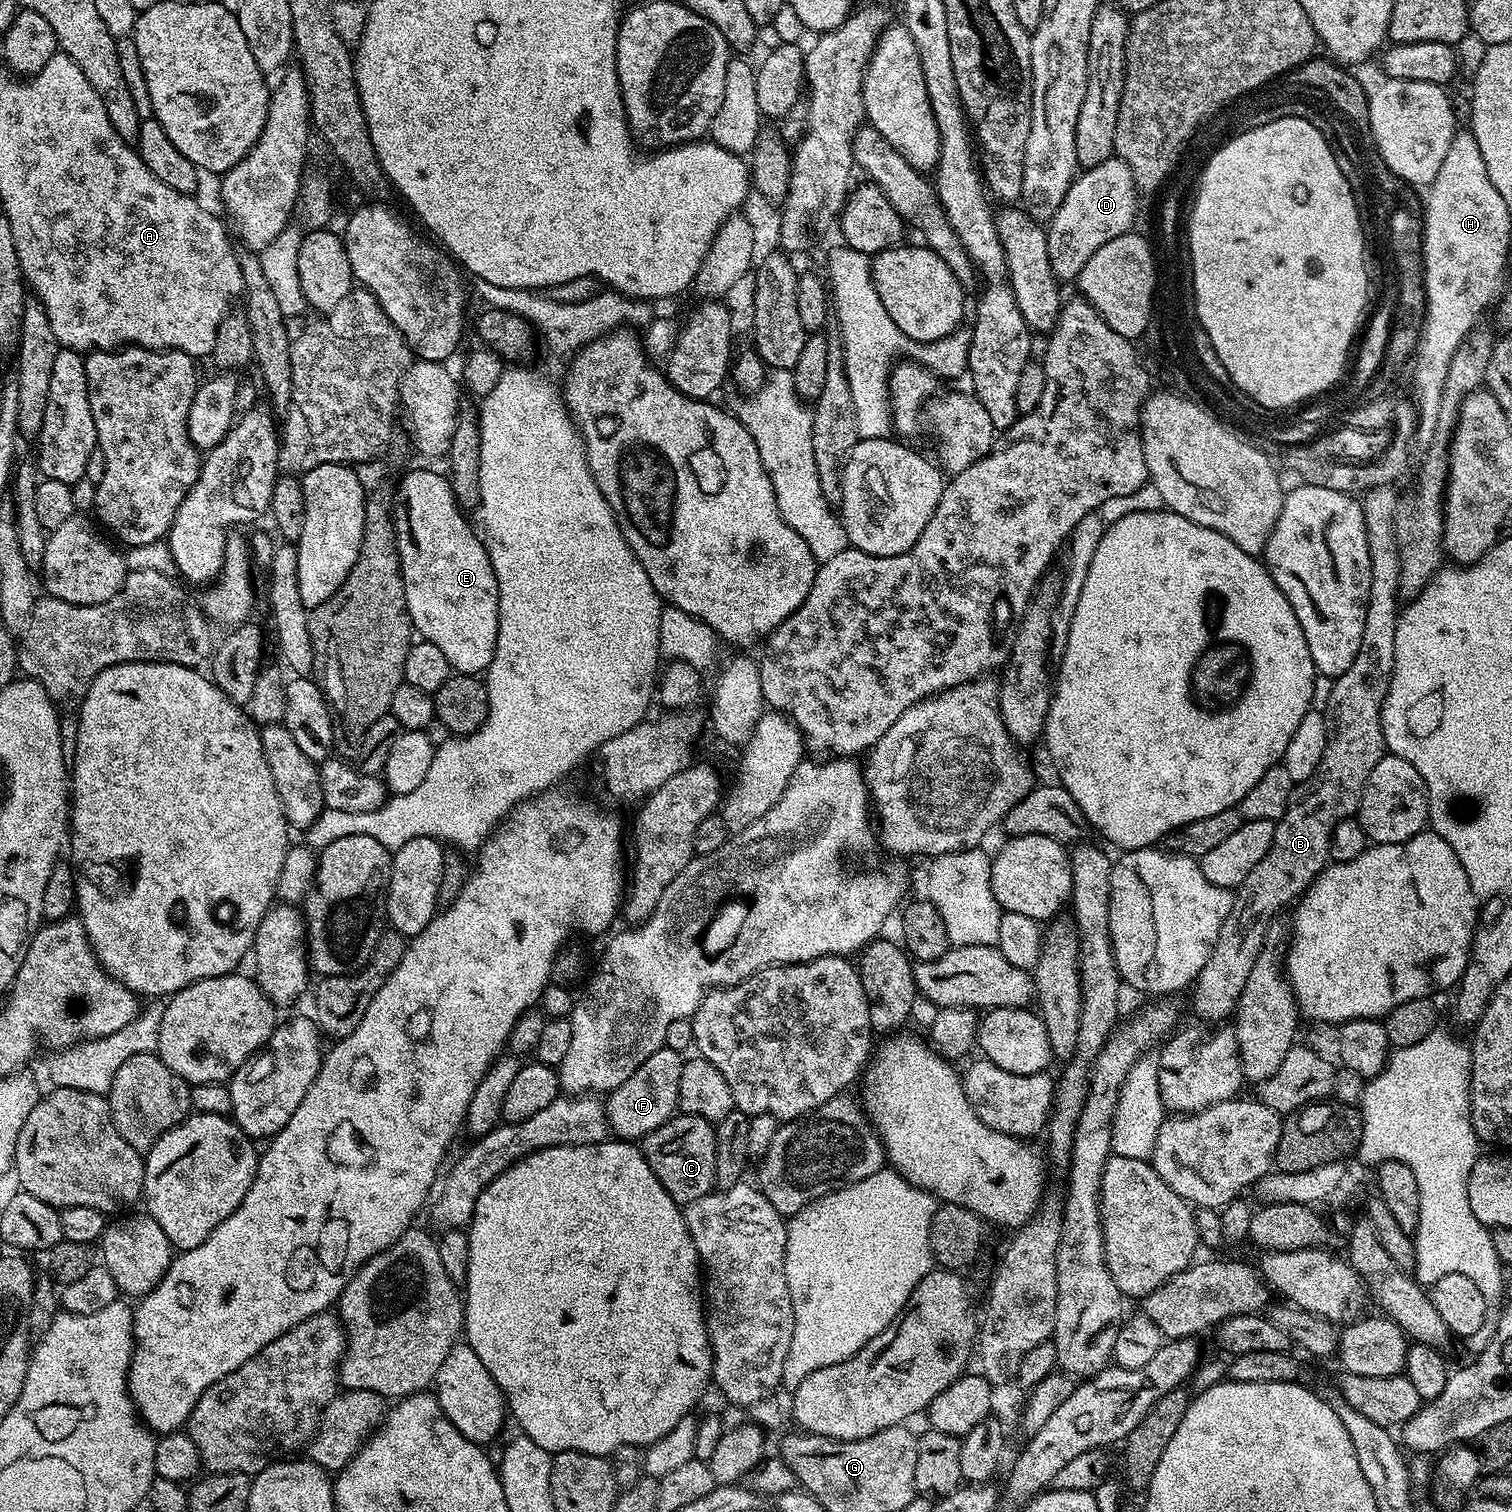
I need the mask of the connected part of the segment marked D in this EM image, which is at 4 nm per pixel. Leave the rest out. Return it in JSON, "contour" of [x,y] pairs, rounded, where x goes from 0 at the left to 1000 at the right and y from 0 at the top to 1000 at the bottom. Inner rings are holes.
{"contour":[[[729,107],[718,112],[710,119],[702,136],[694,146],[692,167],[695,178],[702,187],[711,186],[726,163],[745,154],[749,142],[749,122],[746,112],[739,107]]]}

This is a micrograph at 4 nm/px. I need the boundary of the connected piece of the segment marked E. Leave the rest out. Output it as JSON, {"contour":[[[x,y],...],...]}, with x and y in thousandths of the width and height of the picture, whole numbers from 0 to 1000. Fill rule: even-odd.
{"contour":[[[275,310],[273,312],[270,312],[265,317],[265,321],[261,323],[261,343],[262,345],[262,360],[265,367],[265,379],[267,386],[267,392],[269,393],[269,401],[272,409],[272,415],[280,423],[287,425],[292,433],[295,433],[295,438],[298,438],[300,443],[304,446],[317,446],[324,440],[327,435],[327,430],[329,425],[329,385],[325,376],[325,372],[323,368],[323,363],[320,361],[320,358],[313,350],[310,347],[310,342],[304,338],[302,334],[302,330],[299,326],[299,321],[296,314],[290,315],[288,312],[285,312],[283,310]]]}

